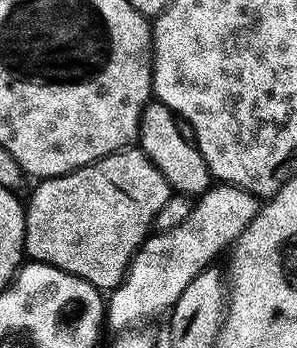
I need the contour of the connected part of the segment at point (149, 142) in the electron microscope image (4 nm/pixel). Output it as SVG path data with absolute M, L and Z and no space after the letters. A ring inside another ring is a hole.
M150 101L140 118L139 150L154 164L158 173L166 177L168 186L178 195L199 197L213 186L212 174L195 143L185 141L178 130L178 117L164 103Z

